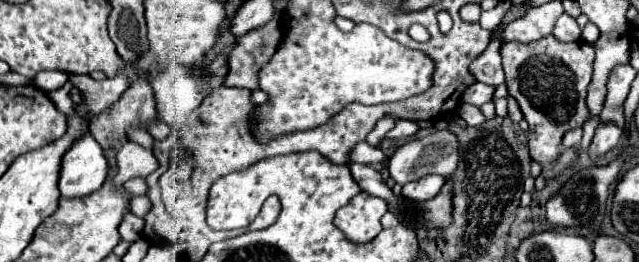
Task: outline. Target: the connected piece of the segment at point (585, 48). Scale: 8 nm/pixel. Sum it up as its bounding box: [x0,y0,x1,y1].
[500,36,594,166]

